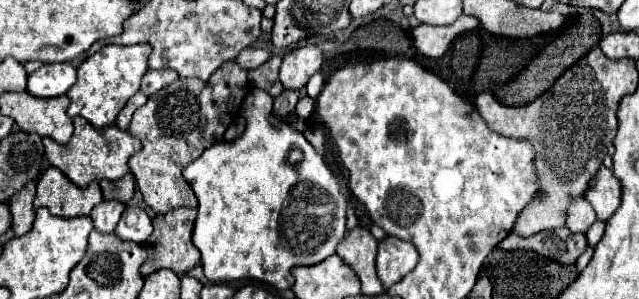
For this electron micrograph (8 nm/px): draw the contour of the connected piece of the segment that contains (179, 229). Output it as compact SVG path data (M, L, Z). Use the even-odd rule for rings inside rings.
M177 208L169 210L165 214L155 214L153 218L153 234L147 242L143 242L143 248L147 250L147 260L141 264L139 272L143 276L153 274L161 268L169 268L175 274L185 274L189 272L197 262L199 262L199 250L191 242L191 232L193 232L193 222L195 222L195 208Z

